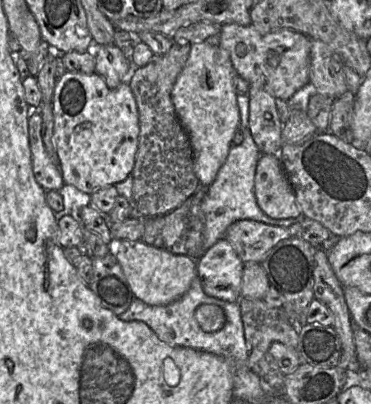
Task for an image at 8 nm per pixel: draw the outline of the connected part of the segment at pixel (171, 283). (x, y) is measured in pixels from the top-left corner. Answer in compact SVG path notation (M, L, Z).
M121 241L115 255L135 298L150 306L165 306L180 299L196 275L197 260L175 255L143 241Z

